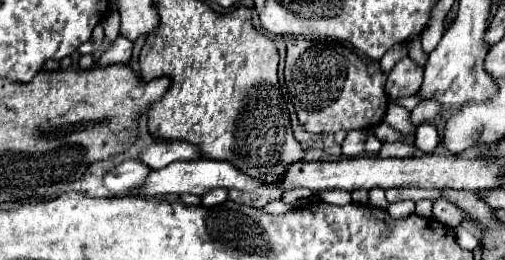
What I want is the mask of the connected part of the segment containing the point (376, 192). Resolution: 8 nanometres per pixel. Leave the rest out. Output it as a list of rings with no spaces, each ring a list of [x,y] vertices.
[[[375,187],[369,190],[369,203],[373,207],[380,207],[380,209],[386,209],[388,203],[385,198],[385,190],[380,187]]]

